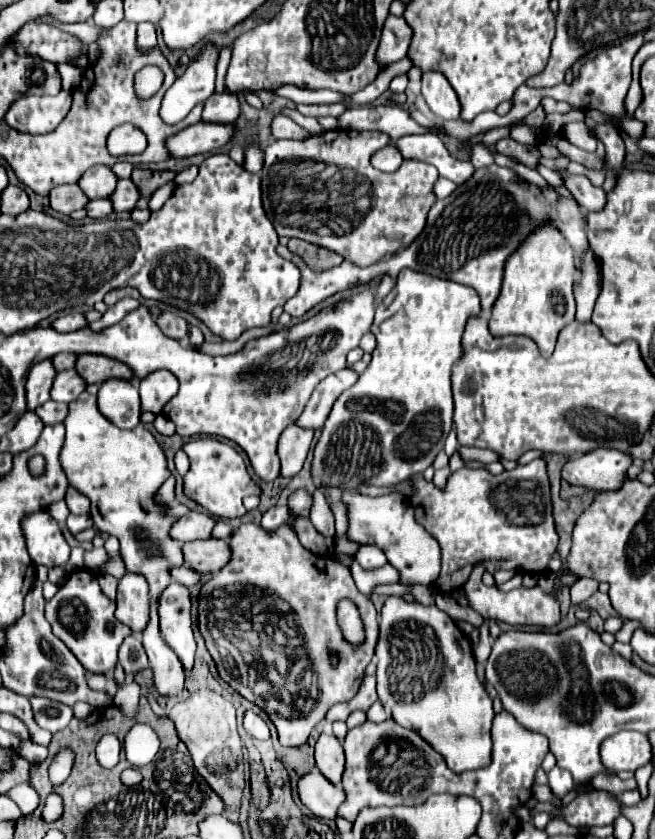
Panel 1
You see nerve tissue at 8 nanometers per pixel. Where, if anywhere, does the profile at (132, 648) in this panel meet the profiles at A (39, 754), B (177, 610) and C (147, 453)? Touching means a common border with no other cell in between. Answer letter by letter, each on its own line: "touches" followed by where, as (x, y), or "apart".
A: apart
B: apart
C: touches (144, 650)

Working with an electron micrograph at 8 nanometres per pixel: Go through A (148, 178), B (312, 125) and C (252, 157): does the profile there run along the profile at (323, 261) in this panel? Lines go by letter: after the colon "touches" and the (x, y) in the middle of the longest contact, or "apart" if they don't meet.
A: apart
B: apart
C: apart

